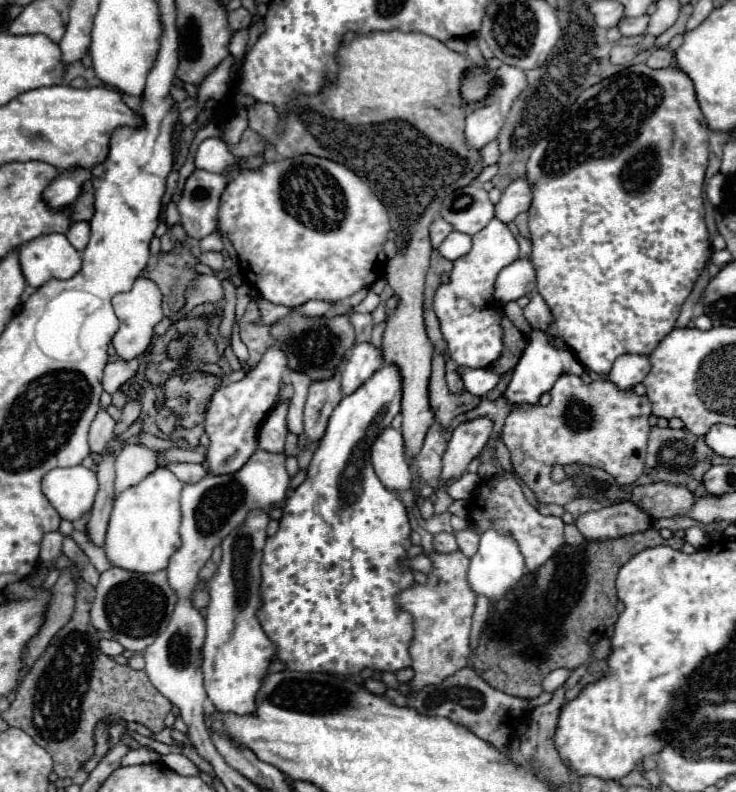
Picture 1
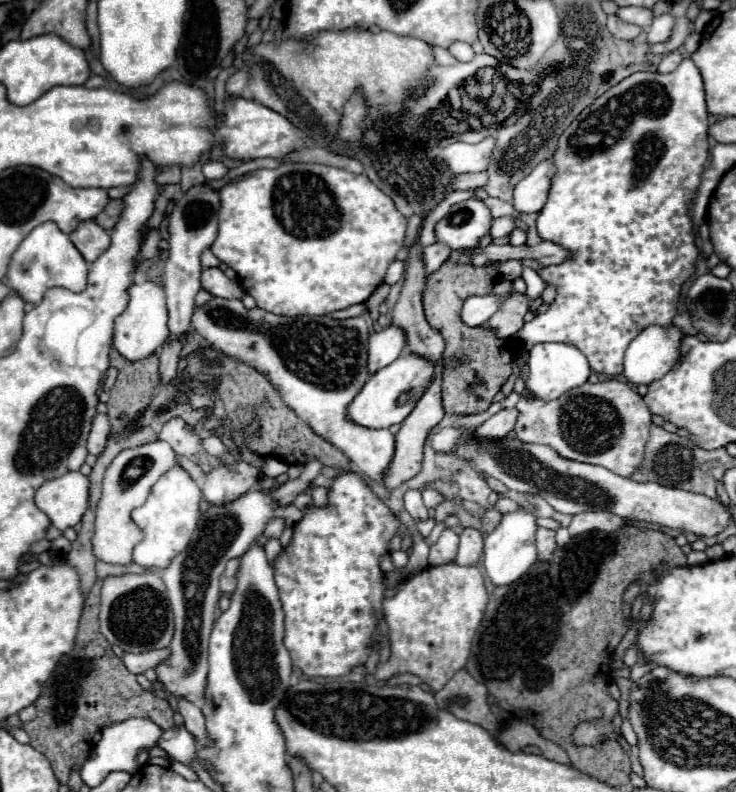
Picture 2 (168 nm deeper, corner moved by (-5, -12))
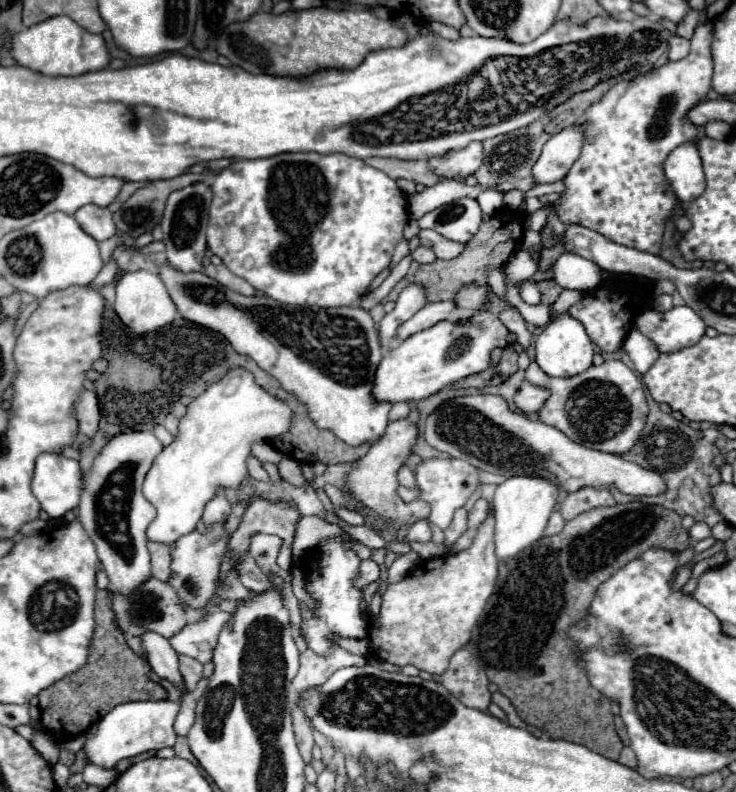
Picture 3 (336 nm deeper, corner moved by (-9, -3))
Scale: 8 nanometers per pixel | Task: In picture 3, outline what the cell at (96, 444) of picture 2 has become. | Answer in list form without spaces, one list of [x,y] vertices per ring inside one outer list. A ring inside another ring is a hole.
[[[84,389],[76,403],[74,403],[74,411],[76,411],[76,419],[78,419],[78,429],[80,433],[84,433],[86,437],[92,437],[98,429],[98,421],[100,421],[100,407],[98,407],[98,397],[94,395],[92,389]]]

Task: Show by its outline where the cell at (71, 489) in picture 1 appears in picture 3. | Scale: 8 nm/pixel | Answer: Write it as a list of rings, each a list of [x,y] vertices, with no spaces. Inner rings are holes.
[[[42,453],[36,459],[32,493],[50,519],[60,519],[66,511],[78,507],[82,493],[80,473],[78,461],[58,453]]]

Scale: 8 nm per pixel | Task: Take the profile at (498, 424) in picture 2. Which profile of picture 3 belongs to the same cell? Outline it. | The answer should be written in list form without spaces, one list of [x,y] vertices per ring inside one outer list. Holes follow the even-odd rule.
[[[524,381],[518,389],[518,393],[514,395],[514,401],[520,411],[534,413],[534,411],[542,409],[548,395],[550,395],[550,391],[546,391],[546,387],[534,387],[530,381]]]

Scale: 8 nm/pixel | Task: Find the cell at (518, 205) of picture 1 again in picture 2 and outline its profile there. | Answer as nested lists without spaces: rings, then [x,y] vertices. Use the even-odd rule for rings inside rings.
[[[552,160],[540,162],[524,180],[520,180],[516,184],[514,200],[512,200],[514,210],[520,214],[540,212],[542,206],[546,204],[552,176],[554,176]]]

